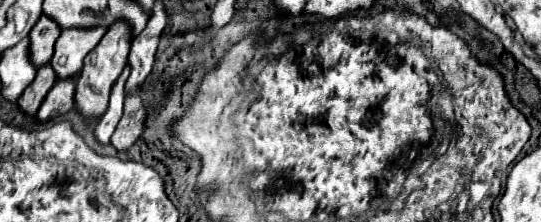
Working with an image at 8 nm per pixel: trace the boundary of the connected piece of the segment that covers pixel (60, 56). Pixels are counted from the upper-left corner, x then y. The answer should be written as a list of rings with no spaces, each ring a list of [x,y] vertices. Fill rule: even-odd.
[[[67,29],[67,33],[61,33],[55,43],[55,55],[51,59],[51,67],[57,73],[57,79],[77,77],[85,55],[101,41],[103,35],[103,29],[89,29],[87,33]]]

